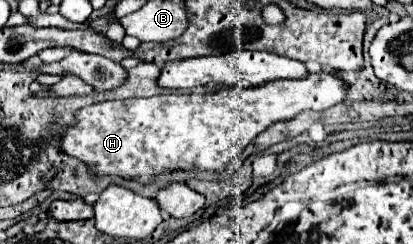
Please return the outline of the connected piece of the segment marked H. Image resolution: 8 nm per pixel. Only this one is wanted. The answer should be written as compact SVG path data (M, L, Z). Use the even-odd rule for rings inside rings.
M309 72L303 80L273 80L255 88L229 88L207 94L165 94L151 98L129 100L103 100L85 106L77 112L77 124L63 136L61 148L89 164L95 174L117 174L123 178L135 178L139 182L151 182L155 174L173 168L201 168L201 170L225 170L225 166L237 158L243 148L267 126L279 120L289 120L301 110L321 112L347 98L349 84L331 72Z

